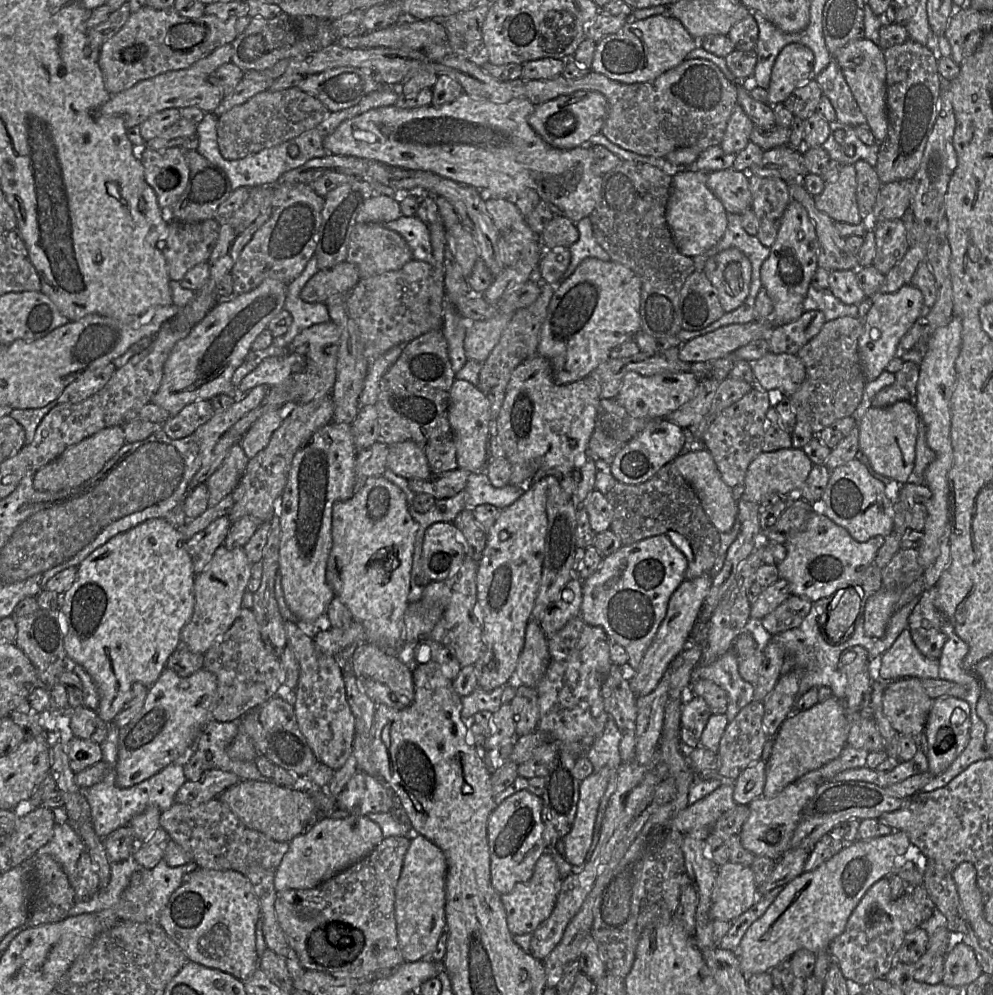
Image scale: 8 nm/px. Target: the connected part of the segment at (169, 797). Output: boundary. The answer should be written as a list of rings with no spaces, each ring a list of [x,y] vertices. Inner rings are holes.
[[[114,723],[108,725],[108,734],[100,747],[103,759],[109,765],[109,771],[99,783],[89,787],[81,788],[91,808],[91,818],[95,833],[102,840],[120,827],[129,825],[130,821],[137,815],[143,813],[148,807],[156,806],[162,812],[176,804],[175,796],[182,785],[189,781],[184,774],[181,763],[173,763],[143,782],[130,788],[121,788],[116,784],[116,763],[118,757],[118,740],[120,728]]]

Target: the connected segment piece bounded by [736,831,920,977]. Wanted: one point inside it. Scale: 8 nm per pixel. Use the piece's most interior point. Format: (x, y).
(812, 910)

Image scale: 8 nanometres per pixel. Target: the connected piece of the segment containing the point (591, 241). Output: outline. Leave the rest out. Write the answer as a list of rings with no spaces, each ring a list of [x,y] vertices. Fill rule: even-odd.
[[[583,218],[576,223],[576,226],[579,231],[579,239],[569,247],[571,261],[567,271],[561,279],[551,284],[554,287],[554,291],[557,290],[562,281],[574,273],[584,259],[597,258],[602,261],[611,261],[610,255],[601,247],[594,236],[590,218]]]

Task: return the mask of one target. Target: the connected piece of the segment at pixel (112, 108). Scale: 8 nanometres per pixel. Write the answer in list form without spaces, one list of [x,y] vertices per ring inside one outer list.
[[[225,44],[190,67],[161,73],[139,81],[134,86],[117,94],[104,103],[97,111],[106,116],[120,116],[126,128],[140,125],[151,115],[165,109],[197,107],[205,112],[213,112],[223,100],[221,90],[209,82],[209,76],[221,65],[231,61],[232,47]]]

